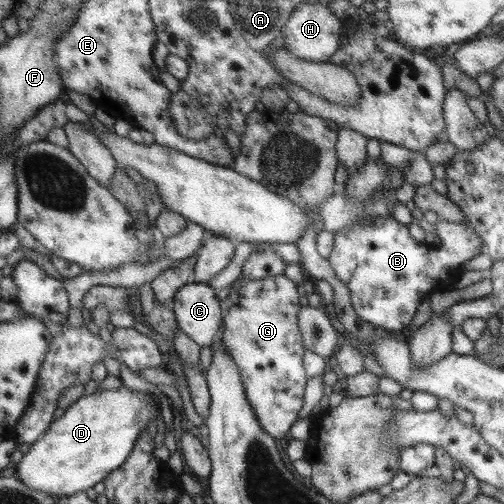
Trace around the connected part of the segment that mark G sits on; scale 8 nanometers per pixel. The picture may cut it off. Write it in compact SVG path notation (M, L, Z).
M285 274L258 280L242 279L244 283L239 291L238 303L225 306L222 340L229 356L237 364L246 396L256 413L257 420L274 439L287 439L293 424L298 420L298 412L304 404L303 396L308 379L303 363L306 348L298 324L302 307L298 293L299 284Z

